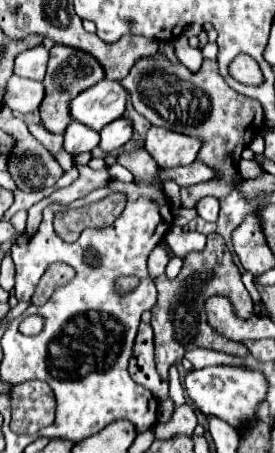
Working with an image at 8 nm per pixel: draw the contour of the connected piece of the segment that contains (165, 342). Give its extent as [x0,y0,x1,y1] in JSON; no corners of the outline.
[151,233,253,381]

